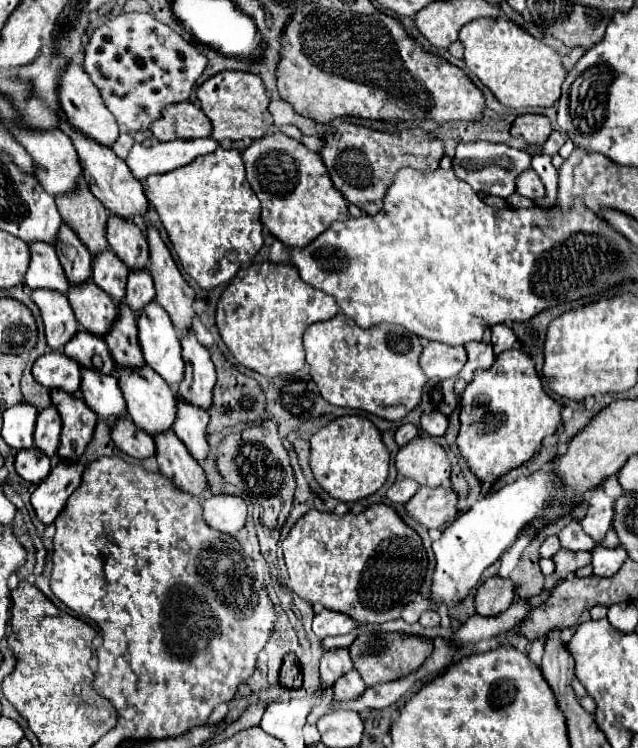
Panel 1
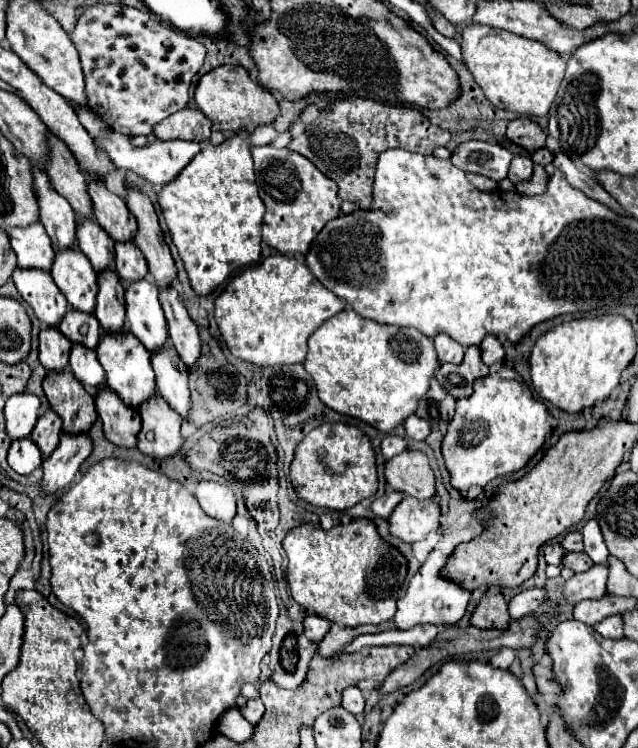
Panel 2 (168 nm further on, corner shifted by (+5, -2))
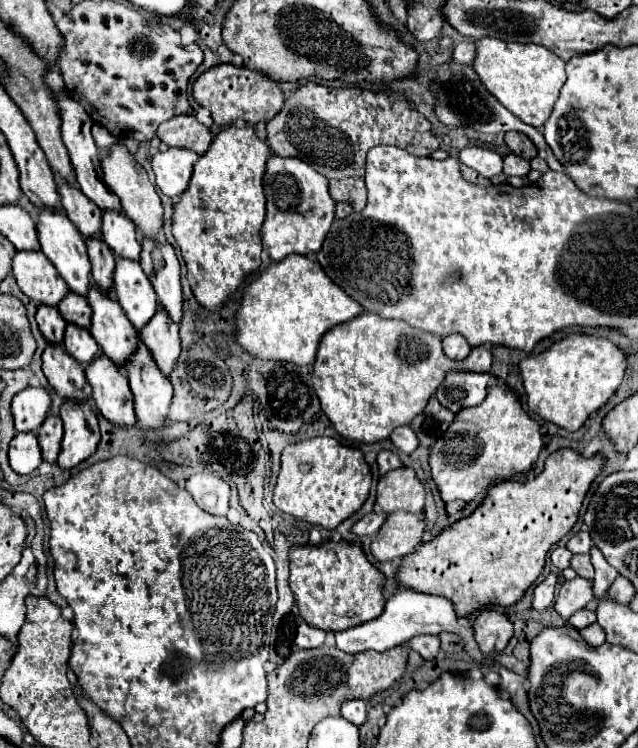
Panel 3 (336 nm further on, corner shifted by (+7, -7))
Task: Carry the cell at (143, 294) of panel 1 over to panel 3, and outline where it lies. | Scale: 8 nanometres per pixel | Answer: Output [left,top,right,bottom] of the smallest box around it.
[102,212,140,262]

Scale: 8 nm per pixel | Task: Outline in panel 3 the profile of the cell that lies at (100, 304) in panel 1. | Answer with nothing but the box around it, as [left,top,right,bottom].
[38,208,92,298]

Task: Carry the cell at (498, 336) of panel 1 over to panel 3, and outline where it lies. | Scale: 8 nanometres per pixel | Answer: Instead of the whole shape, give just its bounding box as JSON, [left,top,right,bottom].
[314,312,492,442]

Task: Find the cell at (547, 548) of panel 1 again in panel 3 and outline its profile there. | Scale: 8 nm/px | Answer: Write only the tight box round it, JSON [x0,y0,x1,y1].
[550,546,572,570]

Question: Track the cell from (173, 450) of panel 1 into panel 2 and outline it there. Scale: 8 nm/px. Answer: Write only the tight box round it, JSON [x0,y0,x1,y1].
[138,393,184,459]

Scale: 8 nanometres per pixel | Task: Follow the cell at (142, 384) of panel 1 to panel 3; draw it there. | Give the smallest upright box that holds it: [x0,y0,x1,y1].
[88,286,138,368]

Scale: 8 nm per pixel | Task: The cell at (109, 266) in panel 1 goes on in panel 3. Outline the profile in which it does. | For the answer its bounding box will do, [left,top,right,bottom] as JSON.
[58,184,102,240]

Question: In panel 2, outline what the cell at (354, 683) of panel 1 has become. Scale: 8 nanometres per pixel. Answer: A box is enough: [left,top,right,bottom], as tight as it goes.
[342,687,364,715]

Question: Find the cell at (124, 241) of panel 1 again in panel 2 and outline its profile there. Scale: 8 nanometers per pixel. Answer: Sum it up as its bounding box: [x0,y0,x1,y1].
[88,179,136,241]

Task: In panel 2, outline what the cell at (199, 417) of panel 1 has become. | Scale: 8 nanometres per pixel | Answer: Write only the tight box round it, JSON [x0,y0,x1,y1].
[152,345,190,415]

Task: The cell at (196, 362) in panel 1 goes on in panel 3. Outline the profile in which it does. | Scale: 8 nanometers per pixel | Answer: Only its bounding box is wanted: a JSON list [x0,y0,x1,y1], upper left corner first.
[140,240,182,324]

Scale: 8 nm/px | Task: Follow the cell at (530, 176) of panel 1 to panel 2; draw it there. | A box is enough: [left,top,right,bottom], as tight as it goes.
[508,155,534,185]

